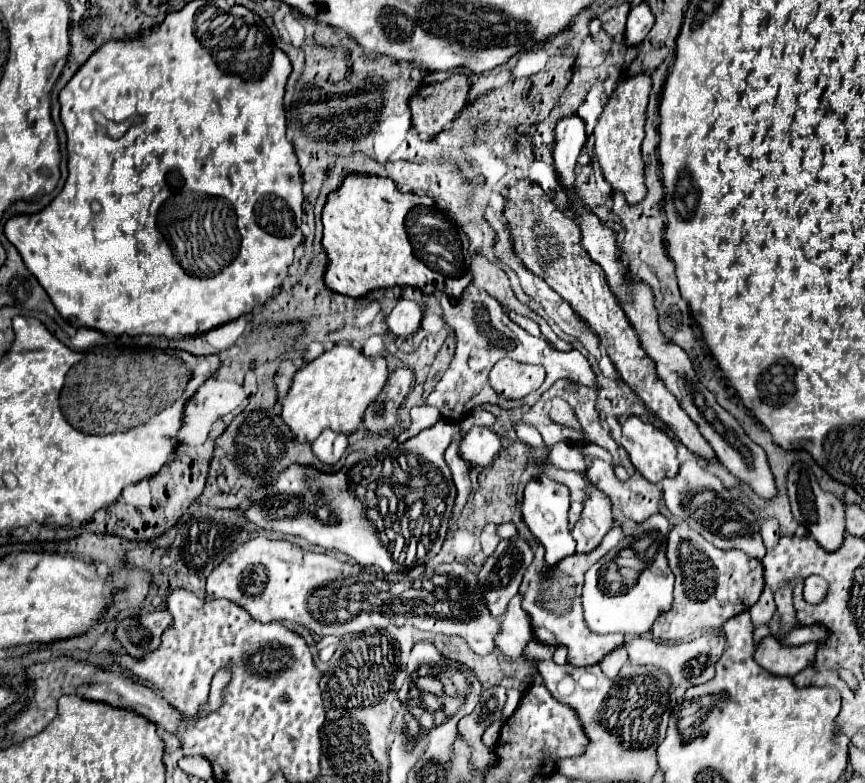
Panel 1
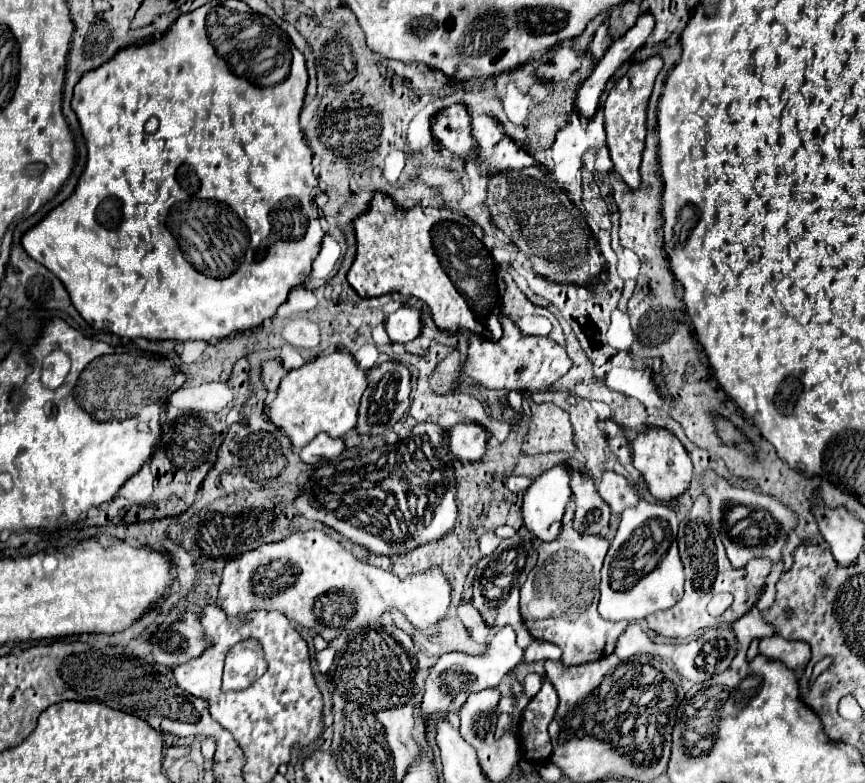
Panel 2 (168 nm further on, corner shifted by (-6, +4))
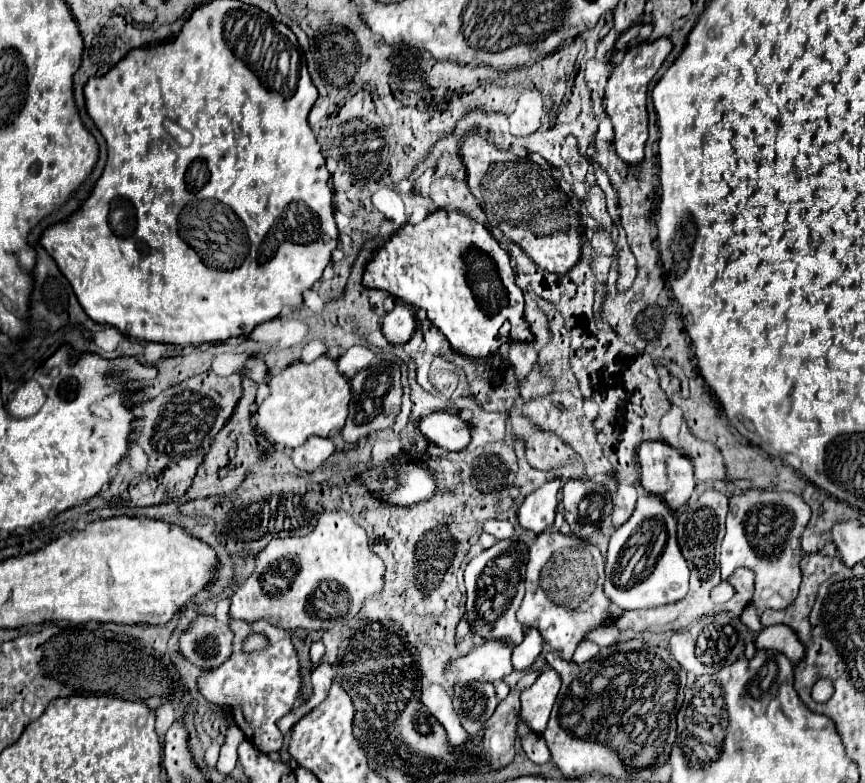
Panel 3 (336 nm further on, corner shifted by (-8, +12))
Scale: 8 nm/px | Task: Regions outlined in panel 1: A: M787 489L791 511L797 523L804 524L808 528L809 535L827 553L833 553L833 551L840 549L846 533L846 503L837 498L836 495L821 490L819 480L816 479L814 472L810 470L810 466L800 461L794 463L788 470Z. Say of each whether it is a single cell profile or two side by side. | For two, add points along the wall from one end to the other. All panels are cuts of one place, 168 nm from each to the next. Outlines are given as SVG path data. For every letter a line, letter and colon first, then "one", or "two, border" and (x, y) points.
A: one

